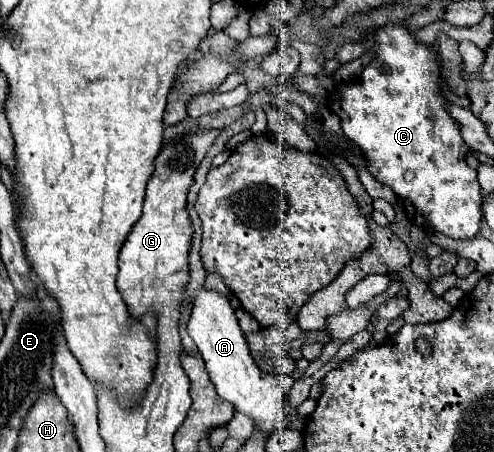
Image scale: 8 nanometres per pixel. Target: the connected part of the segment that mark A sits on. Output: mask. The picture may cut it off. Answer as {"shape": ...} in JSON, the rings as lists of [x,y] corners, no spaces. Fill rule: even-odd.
{"shape":[[[201,286],[201,290],[197,290],[193,296],[193,308],[187,320],[187,332],[193,338],[207,366],[211,382],[215,384],[215,390],[223,400],[231,402],[237,412],[251,416],[255,426],[263,430],[267,436],[271,436],[277,430],[287,428],[289,414],[293,412],[293,408],[289,406],[289,402],[283,406],[279,404],[283,398],[283,392],[279,386],[283,388],[285,399],[287,399],[294,380],[289,376],[265,374],[255,366],[249,354],[245,332],[239,328],[235,310],[229,306],[225,296]]]}

